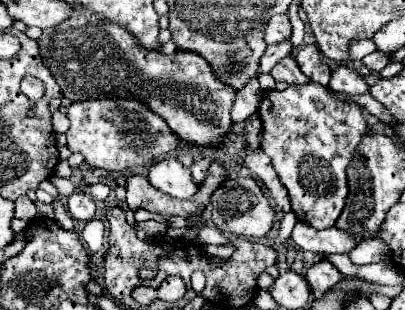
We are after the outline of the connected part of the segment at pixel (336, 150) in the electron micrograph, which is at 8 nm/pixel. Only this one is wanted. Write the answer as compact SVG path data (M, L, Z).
M302 84L302 86L290 86L284 92L264 92L262 102L258 106L262 126L264 126L264 152L272 158L272 166L278 172L280 182L286 186L292 210L300 222L306 222L318 230L332 228L346 204L348 196L348 180L346 180L346 168L354 156L356 146L360 144L364 132L368 130L368 124L364 120L362 108L350 102L336 100L332 92L326 86L320 84Z

